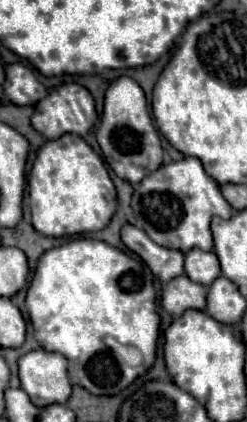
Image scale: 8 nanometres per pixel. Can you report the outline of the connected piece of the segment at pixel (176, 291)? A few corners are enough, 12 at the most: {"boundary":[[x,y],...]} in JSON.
{"boundary":[[181,275],[163,289],[161,305],[173,317],[205,309],[205,287]]}

